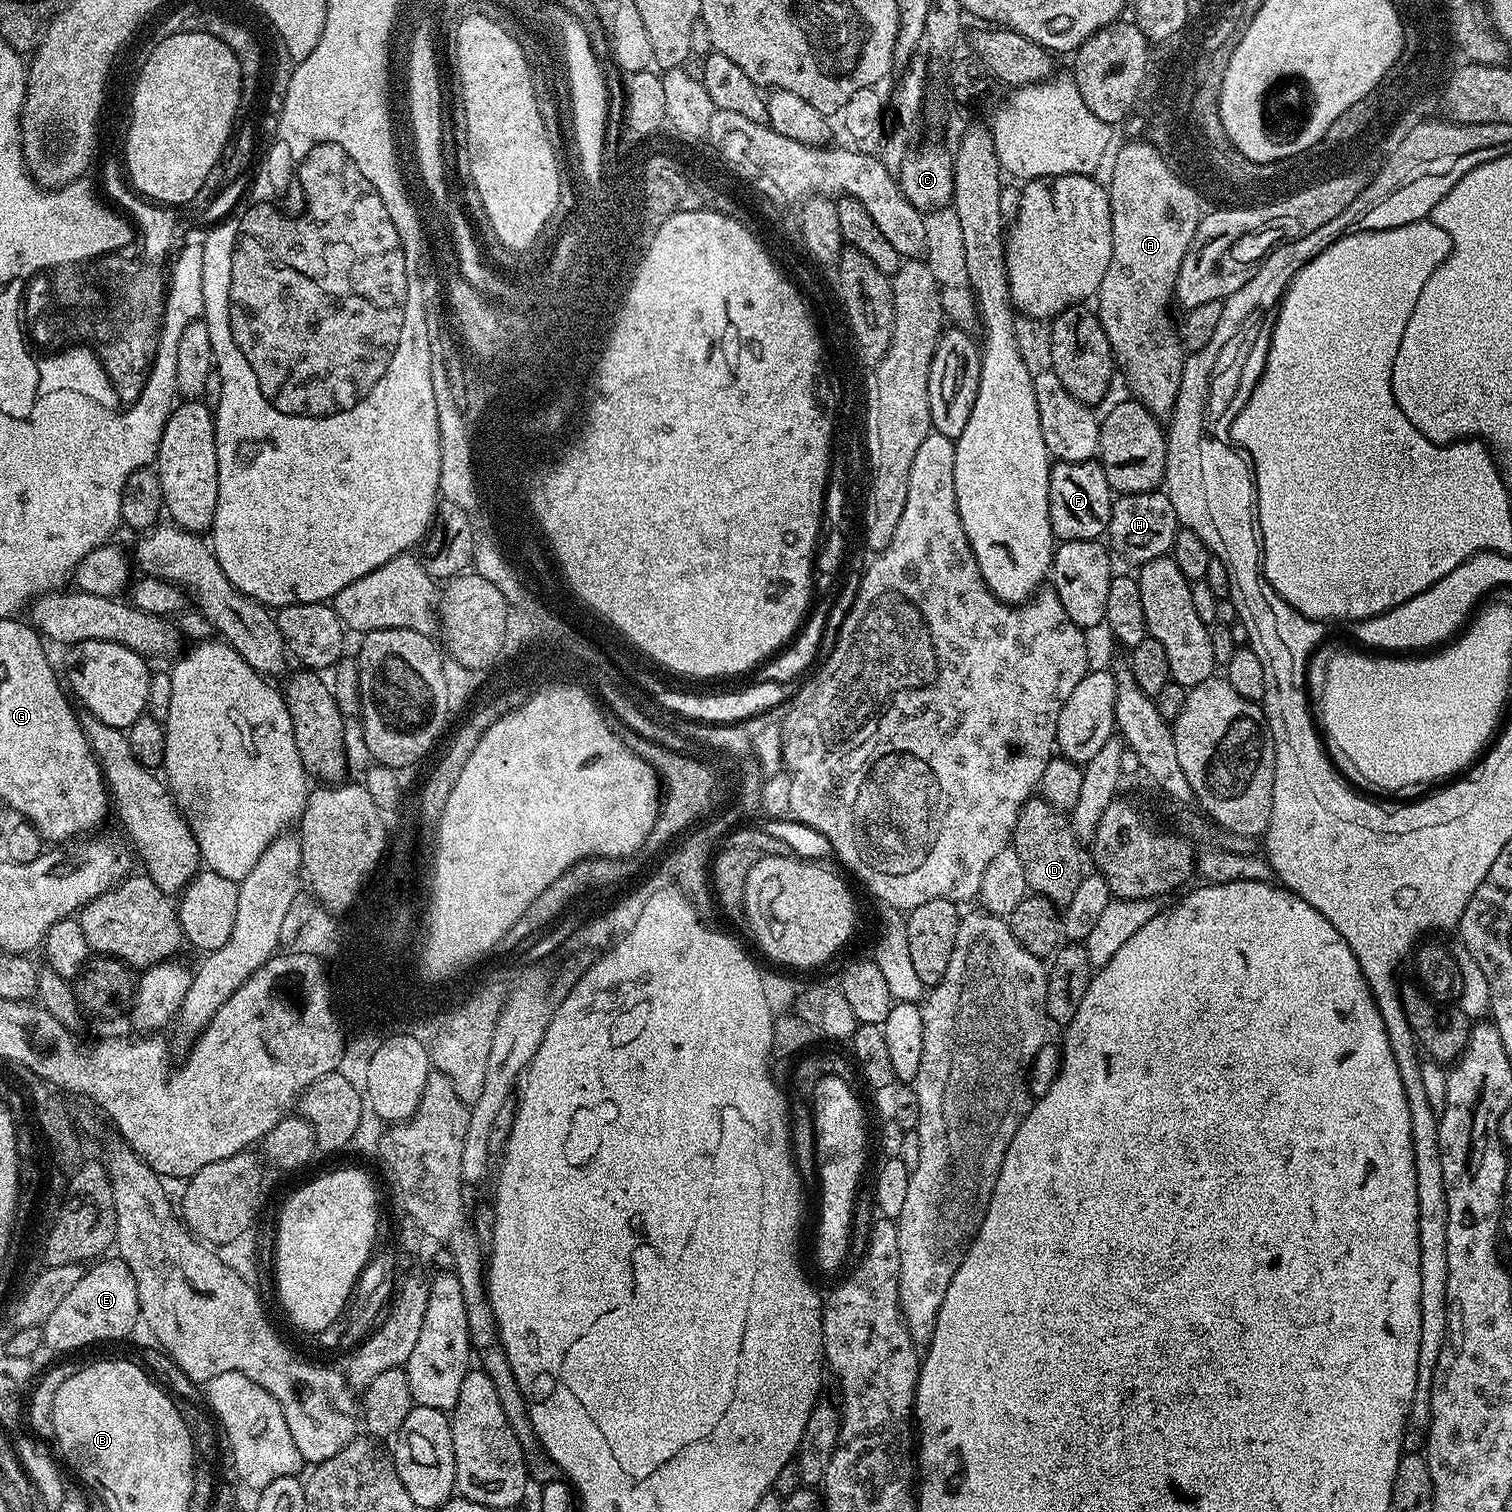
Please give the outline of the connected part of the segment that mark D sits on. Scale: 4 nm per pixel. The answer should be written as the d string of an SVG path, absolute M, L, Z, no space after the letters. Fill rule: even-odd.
M1043 798L1026 801L1012 831L1010 847L1015 850L1022 862L1029 893L1045 896L1057 906L1066 905L1070 898L1074 898L1074 890L1078 890L1078 882L1082 875L1081 845L1074 837L1070 819L1065 813L1050 806L1050 802Z

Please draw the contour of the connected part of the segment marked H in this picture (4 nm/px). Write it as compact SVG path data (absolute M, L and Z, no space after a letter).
M1155 490L1144 493L1126 493L1117 495L1112 502L1112 513L1108 523L1107 539L1112 539L1111 547L1117 548L1125 561L1136 560L1137 565L1167 556L1172 551L1174 538L1180 533L1181 522L1174 514L1174 502L1170 502L1168 493Z

